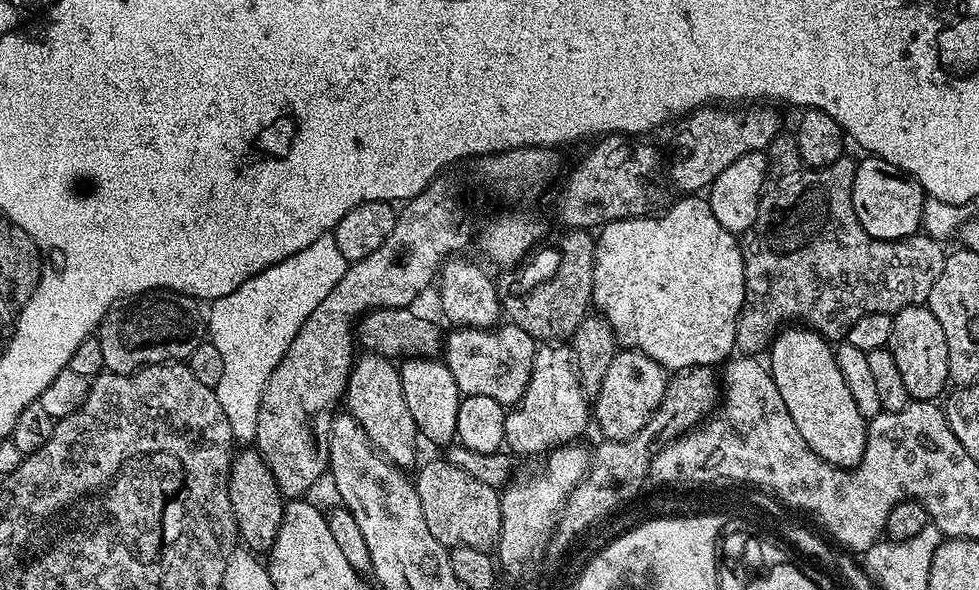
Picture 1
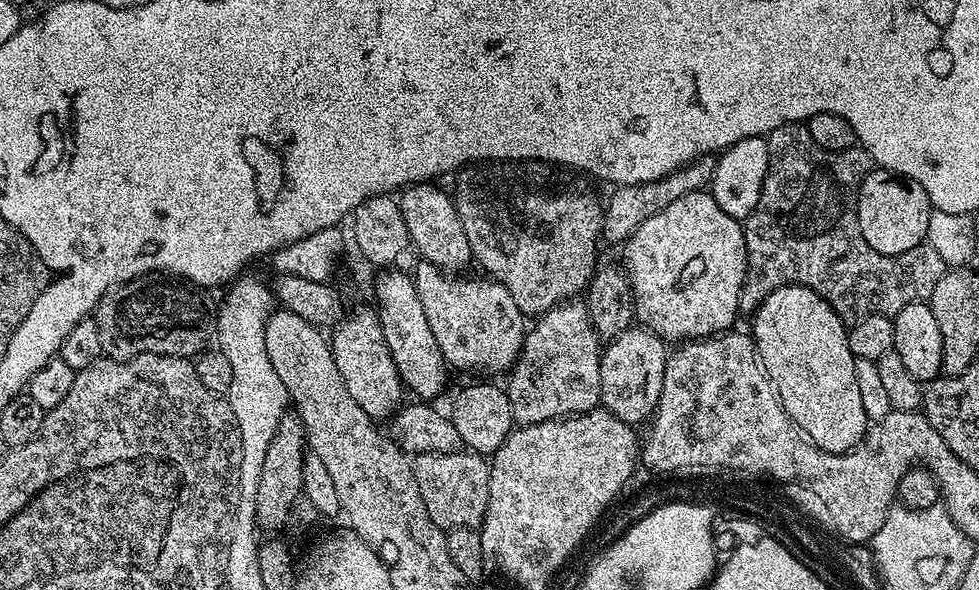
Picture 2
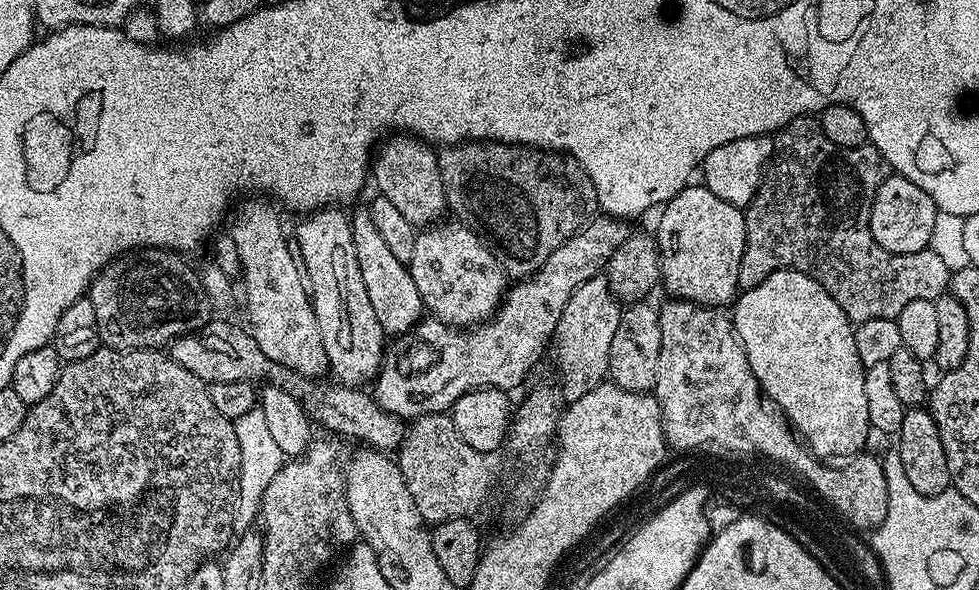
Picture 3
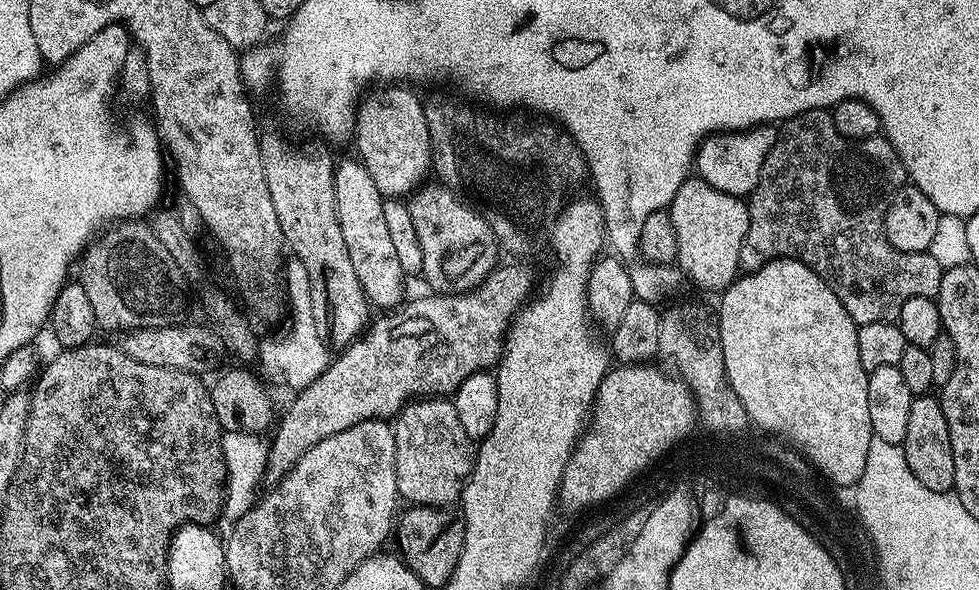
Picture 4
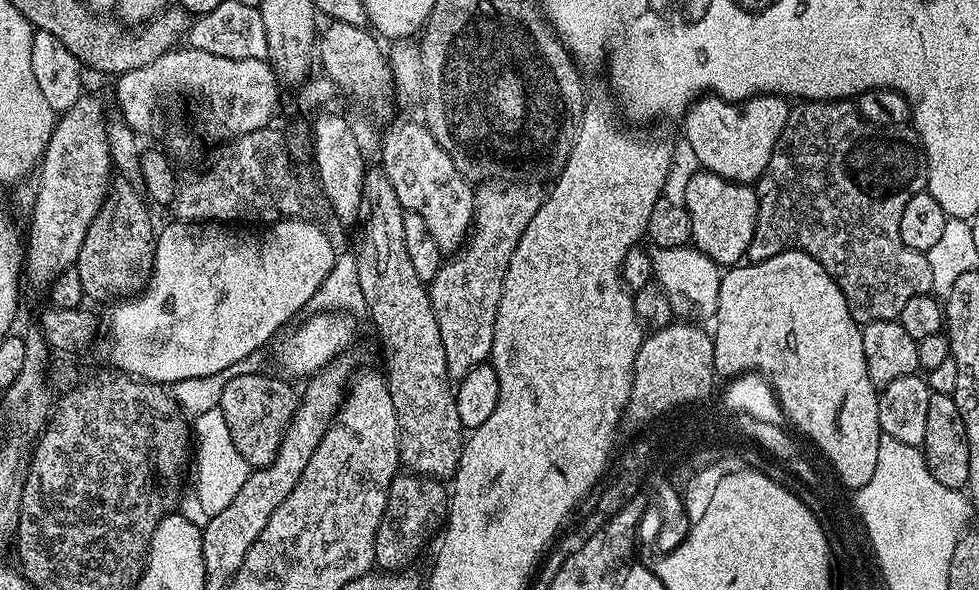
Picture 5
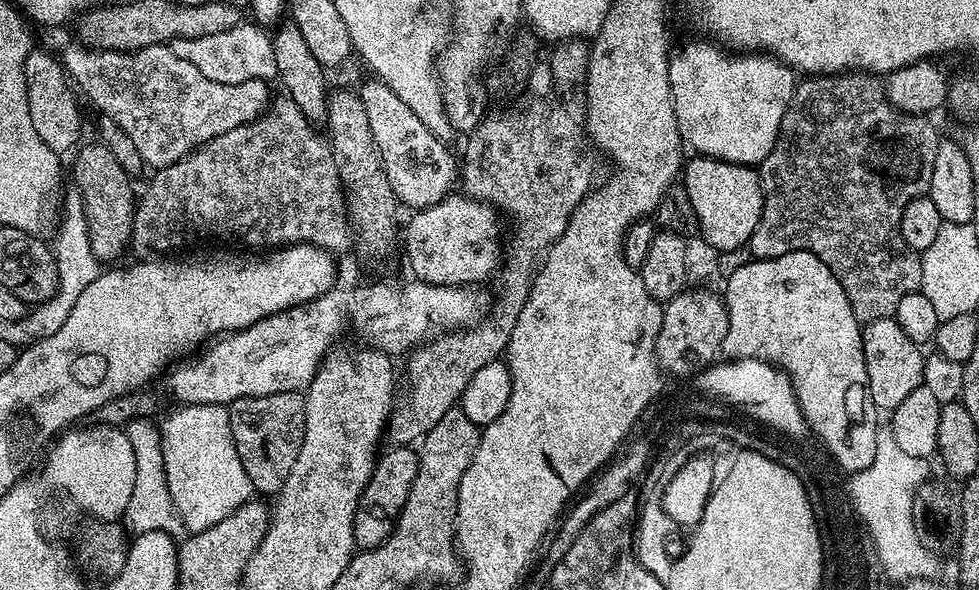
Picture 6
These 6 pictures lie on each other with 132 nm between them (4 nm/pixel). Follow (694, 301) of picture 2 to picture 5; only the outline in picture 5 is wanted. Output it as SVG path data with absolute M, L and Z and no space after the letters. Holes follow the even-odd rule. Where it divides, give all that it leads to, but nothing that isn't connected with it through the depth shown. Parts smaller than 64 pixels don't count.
M698 171L686 182L686 210L690 214L691 243L721 266L736 266L748 255L750 238L758 214L755 187L735 184L713 172Z

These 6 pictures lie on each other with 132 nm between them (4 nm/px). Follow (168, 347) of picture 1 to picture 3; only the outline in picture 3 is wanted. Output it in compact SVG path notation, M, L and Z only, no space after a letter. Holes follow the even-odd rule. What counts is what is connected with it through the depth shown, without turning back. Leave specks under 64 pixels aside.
M138 248L111 260L95 278L86 296L94 302L100 343L121 350L160 350L179 336L199 332L214 318L214 307L203 288L201 273L187 264L181 253L167 248Z

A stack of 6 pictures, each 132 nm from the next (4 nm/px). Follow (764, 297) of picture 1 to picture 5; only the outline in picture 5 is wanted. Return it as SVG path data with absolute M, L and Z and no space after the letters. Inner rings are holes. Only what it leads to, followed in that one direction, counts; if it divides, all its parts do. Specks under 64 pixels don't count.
M851 99L805 100L797 103L789 111L786 126L774 146L774 154L770 158L766 170L754 184L756 196L760 201L758 202L758 214L754 222L754 234L750 238L747 259L751 263L757 264L758 262L766 262L766 258L774 258L774 254L782 254L783 252L810 254L824 267L826 274L830 274L830 278L834 278L834 282L838 282L838 286L846 298L846 306L850 306L850 314L856 324L863 326L870 322L899 320L902 306L906 306L906 302L910 302L910 298L927 296L932 292L930 262L927 255L906 246L906 242L902 242L902 230L900 229L902 210L906 210L906 202L910 202L910 198L914 198L914 194L925 191L927 178L928 163L924 161L924 154L920 149L920 138L916 135L915 128L911 126L904 126L899 130L876 128L862 118L862 114Z

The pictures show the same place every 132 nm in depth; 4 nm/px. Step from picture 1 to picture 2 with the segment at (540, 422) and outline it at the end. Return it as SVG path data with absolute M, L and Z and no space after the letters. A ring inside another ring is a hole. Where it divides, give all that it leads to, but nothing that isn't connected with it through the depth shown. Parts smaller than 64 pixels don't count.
M587 303L558 304L533 324L536 325L527 329L520 357L507 377L513 421L523 426L599 409L602 341L590 322Z

